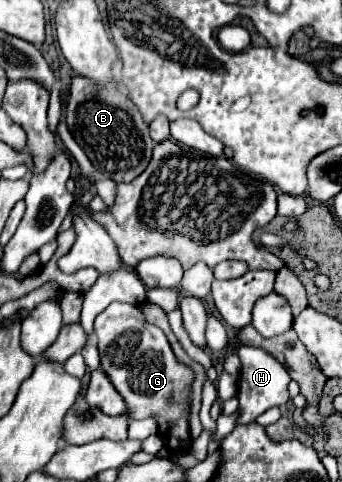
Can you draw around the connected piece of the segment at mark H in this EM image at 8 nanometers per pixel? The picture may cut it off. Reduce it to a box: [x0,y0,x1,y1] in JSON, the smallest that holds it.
[237,345,291,426]

